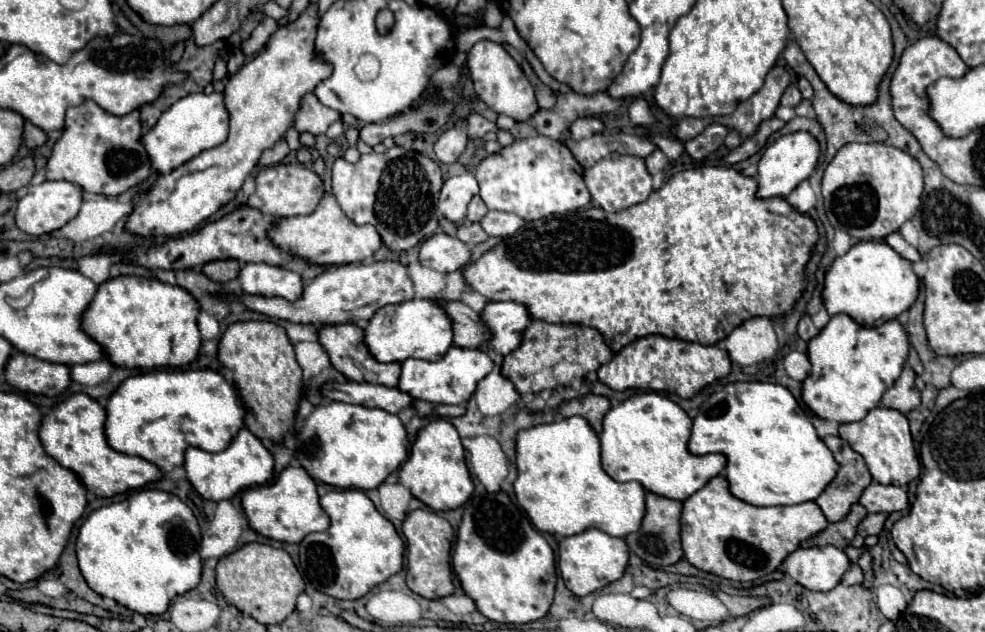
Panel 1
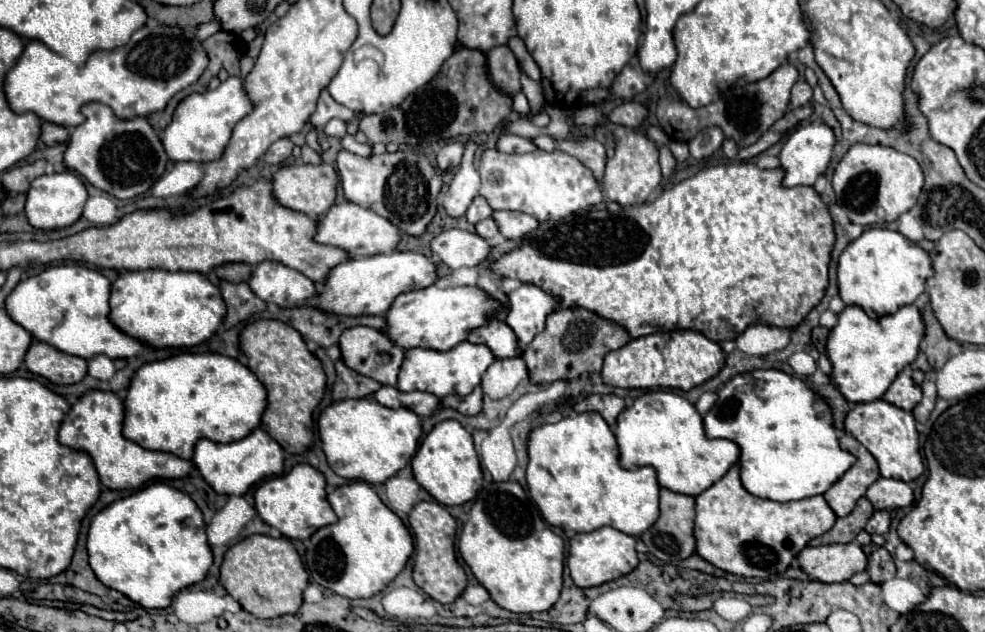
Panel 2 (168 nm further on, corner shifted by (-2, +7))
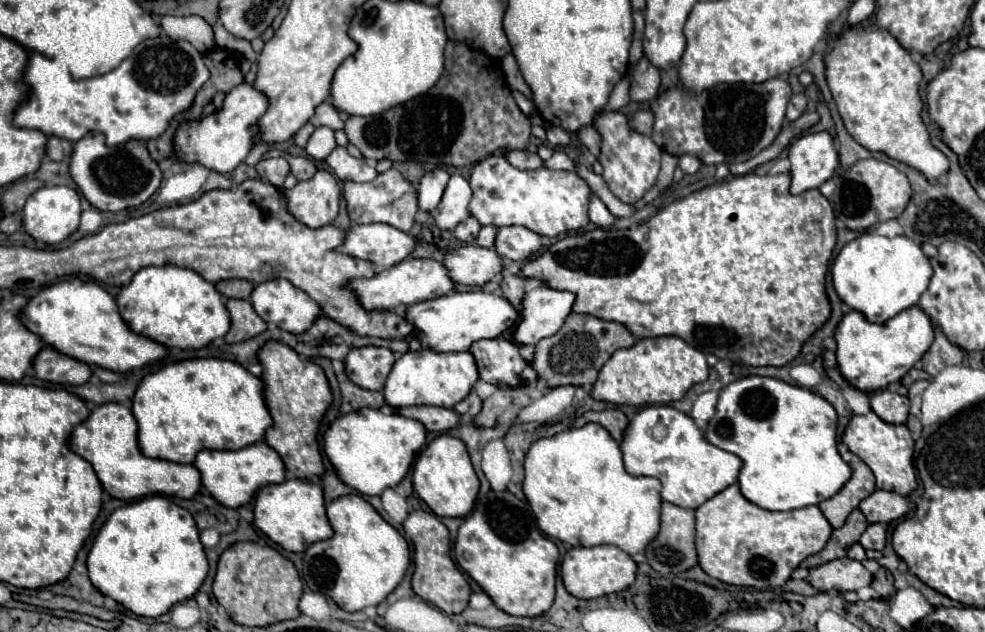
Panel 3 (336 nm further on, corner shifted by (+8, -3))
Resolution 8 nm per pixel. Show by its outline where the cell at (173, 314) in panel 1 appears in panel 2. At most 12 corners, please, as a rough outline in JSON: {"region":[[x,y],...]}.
{"region":[[126,271],[108,319],[148,347],[194,347],[226,313],[200,273]]}

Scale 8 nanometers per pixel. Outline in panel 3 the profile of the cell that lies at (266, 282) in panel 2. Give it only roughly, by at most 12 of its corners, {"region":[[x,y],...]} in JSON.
{"region":[[288,279],[256,285],[250,299],[264,321],[288,333],[322,313]]}

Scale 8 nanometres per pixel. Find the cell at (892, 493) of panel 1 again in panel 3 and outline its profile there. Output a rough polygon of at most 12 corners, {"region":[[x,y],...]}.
{"region":[[874,491],[860,503],[868,523],[890,523],[908,513],[908,499]]}

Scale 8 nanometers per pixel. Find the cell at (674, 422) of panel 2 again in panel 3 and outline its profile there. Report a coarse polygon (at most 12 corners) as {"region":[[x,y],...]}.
{"region":[[640,409],[620,449],[630,475],[698,509],[734,485],[740,457],[692,417]]}

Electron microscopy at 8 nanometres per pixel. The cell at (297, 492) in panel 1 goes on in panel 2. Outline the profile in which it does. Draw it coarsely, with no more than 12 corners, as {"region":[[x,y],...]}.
{"region":[[308,463],[256,487],[254,507],[288,539],[336,523]]}

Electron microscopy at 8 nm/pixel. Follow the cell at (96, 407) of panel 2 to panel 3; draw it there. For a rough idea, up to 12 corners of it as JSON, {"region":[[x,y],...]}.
{"region":[[120,403],[98,405],[70,447],[116,499],[188,499],[194,465],[144,457],[138,423]]}

